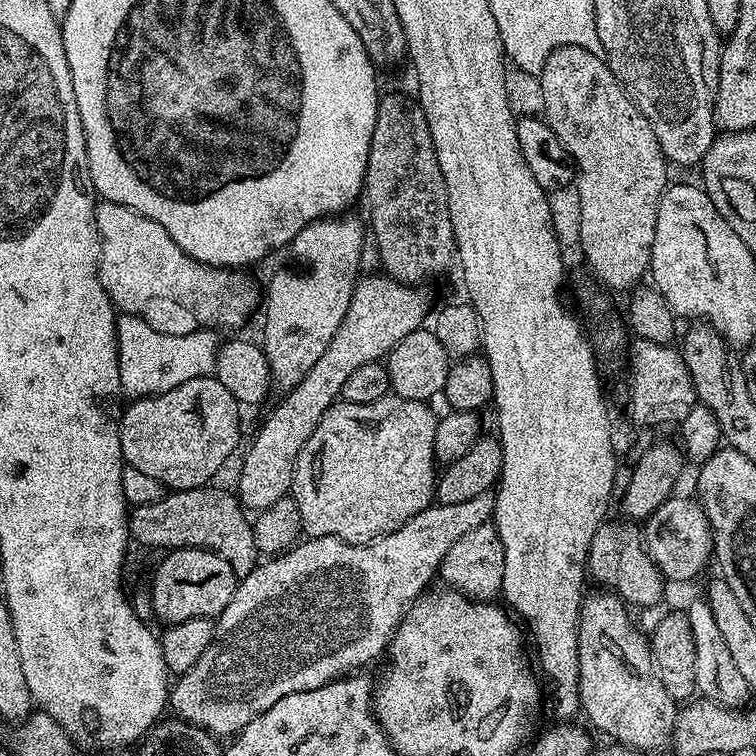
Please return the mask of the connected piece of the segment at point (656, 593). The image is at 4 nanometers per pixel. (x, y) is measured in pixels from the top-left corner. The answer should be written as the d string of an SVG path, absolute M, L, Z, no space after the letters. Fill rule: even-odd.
M605 522L598 526L598 530L594 534L594 538L590 542L590 550L588 551L588 567L587 575L597 580L599 587L604 590L611 590L624 601L625 605L633 606L637 609L649 608L655 604L661 603L665 599L664 587L666 581L660 575L660 571L656 568L656 564L650 557L648 551L644 549L644 538L641 529L635 523L623 522L624 524L611 524Z

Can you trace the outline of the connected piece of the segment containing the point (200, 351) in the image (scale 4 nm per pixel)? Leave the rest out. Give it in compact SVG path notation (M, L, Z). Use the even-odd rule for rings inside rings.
M127 314L116 318L116 349L120 355L120 391L128 398L157 396L190 378L211 376L216 371L217 333L197 330L185 336L167 336L154 330L140 316Z

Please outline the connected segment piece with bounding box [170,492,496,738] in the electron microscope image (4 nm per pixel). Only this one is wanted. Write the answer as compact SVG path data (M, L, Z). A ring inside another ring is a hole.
M483 492L478 494L478 498L470 498L466 502L437 503L433 507L422 510L414 518L410 518L410 522L406 522L406 526L394 530L394 534L384 536L380 540L373 540L370 544L347 544L346 541L333 536L314 536L301 539L299 543L281 555L257 563L256 569L237 583L236 593L230 598L226 610L220 612L218 619L215 621L216 633L206 650L206 654L202 654L202 658L198 658L198 662L194 662L194 666L190 666L190 670L179 673L177 680L180 681L177 684L175 681L171 685L171 711L176 711L173 713L179 719L198 726L217 738L223 738L223 736L232 738L240 733L251 720L258 718L258 714L270 710L270 706L274 706L274 702L278 702L278 698L286 698L286 694L321 688L323 684L330 684L333 680L339 680L345 674L355 673L357 670L363 669L360 668L363 664L368 664L371 660L378 659L379 656L383 657L388 645L392 643L392 637L396 634L396 627L404 619L405 612L408 611L413 602L420 599L422 593L429 587L427 584L432 579L434 581L437 579L440 564L446 558L450 546L454 546L454 542L458 542L458 538L462 538L462 534L470 534L470 530L475 530L476 527L489 523L492 520L492 511L495 508L495 495L492 492Z

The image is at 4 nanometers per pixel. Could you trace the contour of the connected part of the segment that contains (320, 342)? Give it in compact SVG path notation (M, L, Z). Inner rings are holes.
M333 214L323 220L308 224L290 245L300 260L308 260L301 272L284 268L276 272L266 284L264 312L264 340L262 347L272 371L272 383L280 390L287 390L302 382L302 378L326 354L330 338L338 334L350 298L362 276L360 251L364 245L366 224L352 214Z

